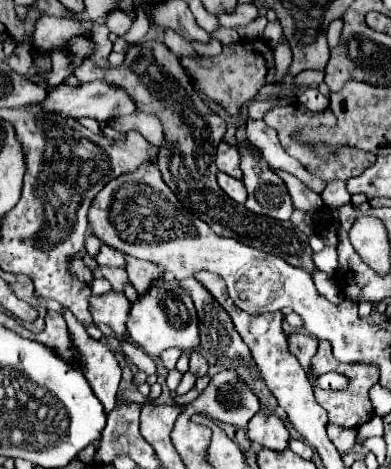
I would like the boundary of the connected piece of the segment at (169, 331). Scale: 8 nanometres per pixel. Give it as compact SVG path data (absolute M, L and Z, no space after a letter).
M163 278L149 290L149 294L139 296L135 304L131 304L129 320L127 320L127 336L133 344L143 348L151 358L161 356L161 352L169 348L179 350L195 350L199 346L199 328L197 328L197 312L189 294L171 278Z

